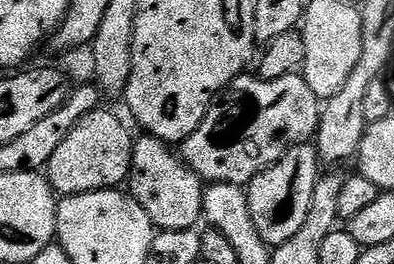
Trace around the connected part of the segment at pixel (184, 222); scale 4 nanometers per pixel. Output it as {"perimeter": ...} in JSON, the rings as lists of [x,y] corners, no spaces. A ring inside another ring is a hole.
{"perimeter":[[[150,136],[136,137],[131,148],[129,193],[141,204],[156,231],[194,230],[203,218],[205,184],[168,143]]]}

